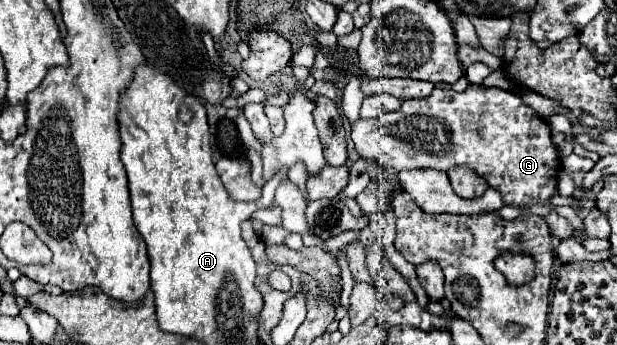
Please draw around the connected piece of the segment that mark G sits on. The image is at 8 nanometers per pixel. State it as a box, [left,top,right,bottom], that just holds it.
[351,85,559,207]

